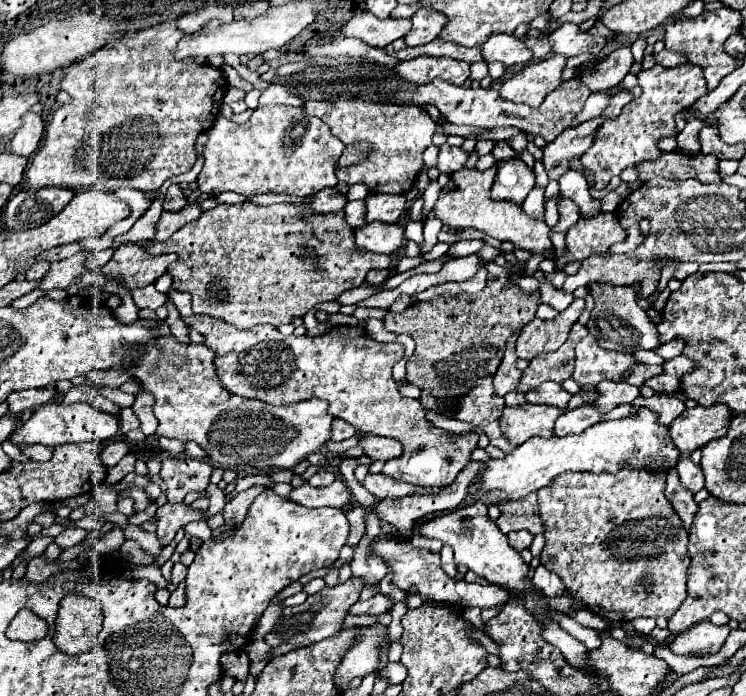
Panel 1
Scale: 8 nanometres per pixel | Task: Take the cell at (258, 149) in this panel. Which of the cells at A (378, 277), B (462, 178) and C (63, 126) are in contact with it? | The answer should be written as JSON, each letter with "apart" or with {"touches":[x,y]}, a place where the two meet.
{"A":"apart","B":"apart","C":{"touches":[211,124]}}

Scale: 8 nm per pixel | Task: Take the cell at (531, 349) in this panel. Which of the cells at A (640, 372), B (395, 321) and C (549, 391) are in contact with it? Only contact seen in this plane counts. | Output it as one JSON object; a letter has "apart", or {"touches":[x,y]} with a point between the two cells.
{"A":"apart","B":{"touches":[527,322]},"C":"apart"}

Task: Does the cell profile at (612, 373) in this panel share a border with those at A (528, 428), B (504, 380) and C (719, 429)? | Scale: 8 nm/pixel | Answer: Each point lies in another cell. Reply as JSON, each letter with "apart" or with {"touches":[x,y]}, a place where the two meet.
{"A":"apart","B":"apart","C":"apart"}

